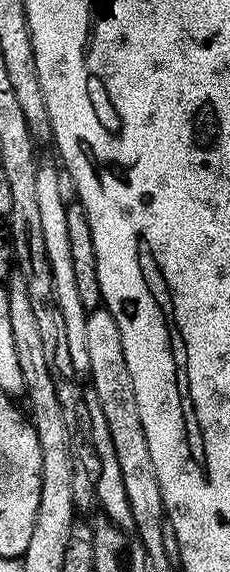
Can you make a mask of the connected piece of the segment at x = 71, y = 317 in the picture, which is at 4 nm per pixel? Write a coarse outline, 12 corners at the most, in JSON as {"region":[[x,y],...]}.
{"region":[[42,163],[35,195],[73,371],[85,374],[87,313],[75,287],[67,201]]}

